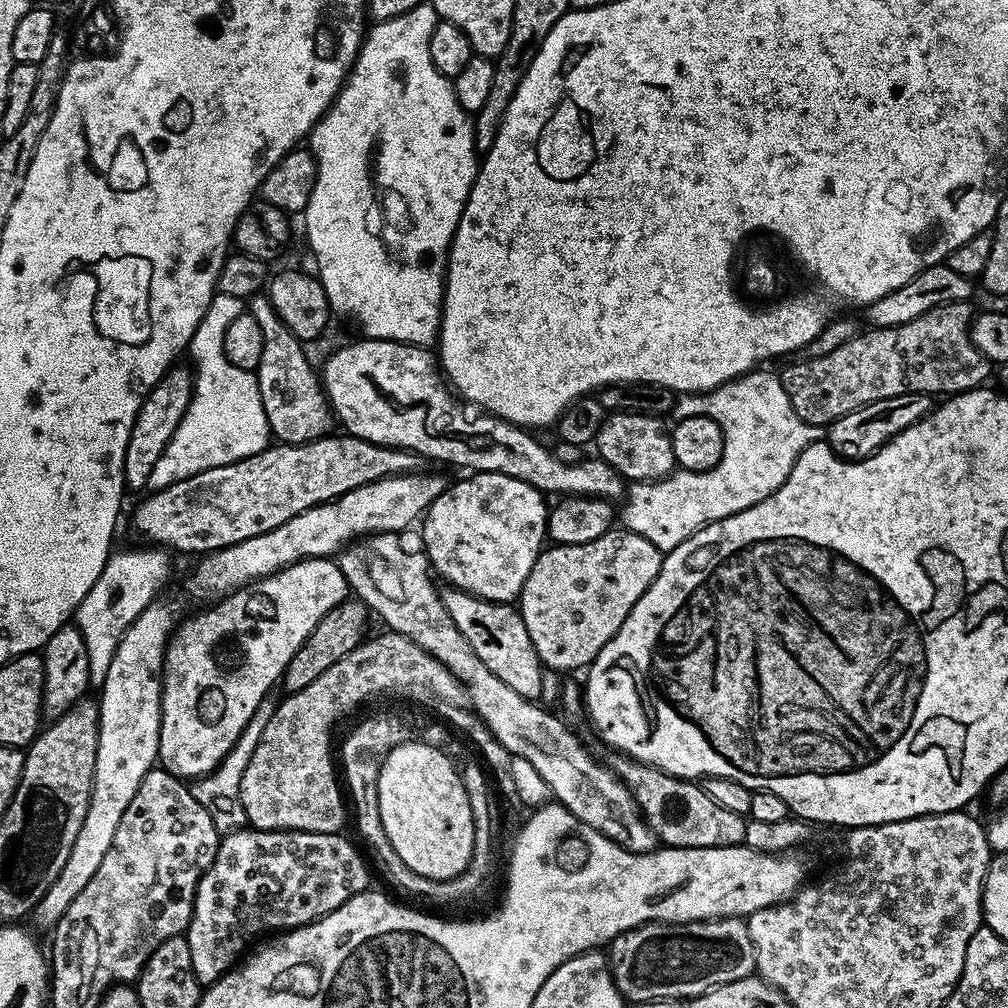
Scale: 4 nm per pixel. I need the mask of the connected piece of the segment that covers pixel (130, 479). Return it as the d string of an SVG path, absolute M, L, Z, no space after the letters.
M173 366L165 372L162 379L144 395L142 406L136 415L134 426L130 430L130 442L126 442L126 458L124 459L124 482L129 489L148 488L150 473L158 458L166 450L170 438L174 438L174 430L178 430L178 422L188 412L192 401L192 385L194 372L191 367Z

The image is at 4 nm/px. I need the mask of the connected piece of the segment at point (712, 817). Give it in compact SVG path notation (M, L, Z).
M623 754L613 757L612 773L632 792L657 841L673 848L728 848L731 844L744 844L745 817L730 814L730 810L718 806L699 783L671 776Z

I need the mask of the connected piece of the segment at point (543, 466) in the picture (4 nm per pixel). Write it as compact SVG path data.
M360 338L357 344L348 344L340 348L322 368L322 387L337 421L344 423L343 431L357 436L366 442L381 444L387 448L405 448L421 458L429 456L432 460L441 460L444 464L457 464L473 473L498 472L508 477L518 478L531 484L540 492L551 492L562 496L580 495L602 497L617 501L623 497L626 484L623 477L597 456L583 458L578 464L564 464L553 451L538 442L531 431L501 420L490 412L464 403L461 397L450 387L447 379L438 367L435 355L428 353L427 347L419 344L403 344L397 340L370 340Z

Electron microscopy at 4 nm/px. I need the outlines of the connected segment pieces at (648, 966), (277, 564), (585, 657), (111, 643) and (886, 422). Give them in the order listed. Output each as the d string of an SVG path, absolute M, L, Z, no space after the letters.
M727 916L721 920L695 920L685 924L643 924L638 930L616 936L607 949L612 981L625 1001L651 1005L653 1000L689 1000L730 982L753 975L756 970L754 942L750 942L748 925L741 917Z
M407 472L401 476L387 476L385 480L370 482L366 486L358 486L346 494L342 494L337 500L326 504L319 504L294 518L290 522L282 522L274 530L266 534L258 534L254 538L246 538L237 544L231 544L225 548L220 548L217 552L210 552L199 557L196 569L188 576L184 588L188 592L193 592L196 596L216 596L212 598L223 598L243 588L245 584L260 580L263 576L269 576L275 572L280 572L290 564L297 564L299 560L309 558L332 558L341 550L348 547L353 540L379 534L382 532L403 533L403 528L408 528L412 523L419 521L427 512L428 507L442 494L446 487L446 480L440 476L424 476L420 472Z
M623 526L602 534L602 538L594 538L594 542L582 542L578 546L552 544L545 547L534 562L518 597L520 617L526 626L526 634L530 634L530 642L534 642L541 665L548 670L553 668L556 672L587 669L602 646L606 646L622 622L626 622L638 598L646 594L658 574L661 559L662 553L654 546L654 542L646 542L646 538Z
M159 546L144 548L124 548L109 555L98 582L90 586L90 594L82 598L76 607L74 626L86 642L86 658L90 658L90 681L99 686L104 683L106 670L110 670L110 661L122 642L122 634L142 614L142 610L157 599L156 588L160 587L168 576L169 553Z
M911 392L875 400L827 425L826 442L845 461L865 460L867 456L873 456L883 444L893 440L899 432L906 430L906 426L914 426L914 422L927 416L933 407L933 397L927 392Z

